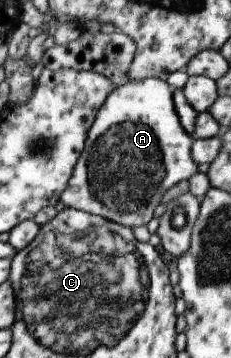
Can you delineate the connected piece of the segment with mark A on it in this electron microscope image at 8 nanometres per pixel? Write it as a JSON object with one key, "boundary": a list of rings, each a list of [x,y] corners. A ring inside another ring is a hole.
{"boundary":[[[158,78],[128,80],[112,89],[97,111],[82,153],[60,194],[59,201],[64,207],[82,210],[134,229],[150,221],[152,211],[166,189],[197,171],[198,164],[194,163],[190,153],[193,139],[181,128],[172,92],[172,87]]]}

